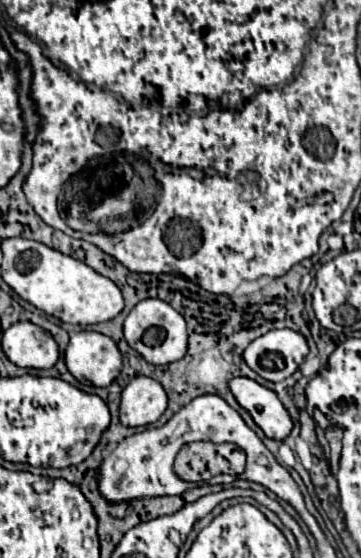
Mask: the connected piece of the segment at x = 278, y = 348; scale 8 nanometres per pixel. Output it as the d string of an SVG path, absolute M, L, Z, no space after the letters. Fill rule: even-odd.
M270 330L244 350L244 362L264 380L282 382L290 378L308 354L308 344L294 330Z

